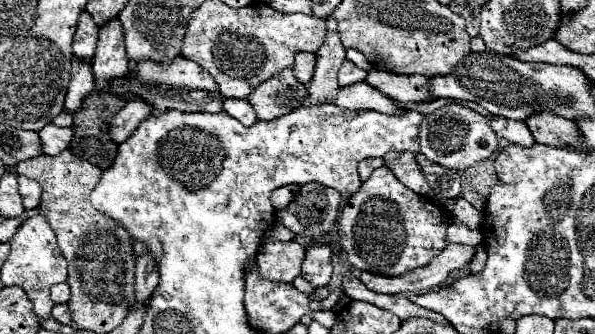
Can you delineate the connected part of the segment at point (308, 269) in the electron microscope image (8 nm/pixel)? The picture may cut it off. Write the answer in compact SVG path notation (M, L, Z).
M314 243L306 249L306 257L302 263L302 277L314 287L324 287L332 275L332 245Z

